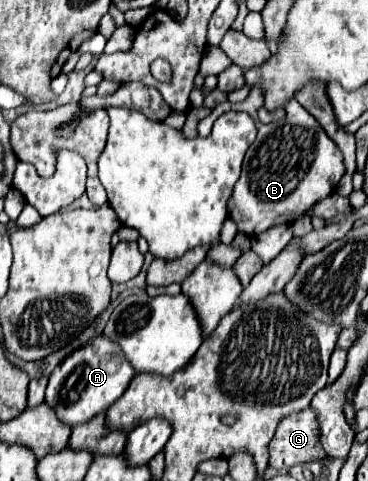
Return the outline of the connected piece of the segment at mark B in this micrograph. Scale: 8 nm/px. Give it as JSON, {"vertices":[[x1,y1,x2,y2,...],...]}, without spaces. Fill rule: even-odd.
{"vertices":[[253,87,249,97,243,103,221,103,211,115,199,121,199,137,207,137,213,127,213,119,227,111,245,111,257,123,257,139,249,147,243,171,239,181,233,187,233,195,227,203,229,217,237,223,237,229,245,235,259,235,269,227,293,223,305,211,309,211,317,201,331,195,343,177,343,155,339,147,327,137,323,127,315,121,311,113,307,113,295,99,289,99,285,105,285,117,281,121,273,121,263,125,257,119,257,109,263,105,263,89]]}

